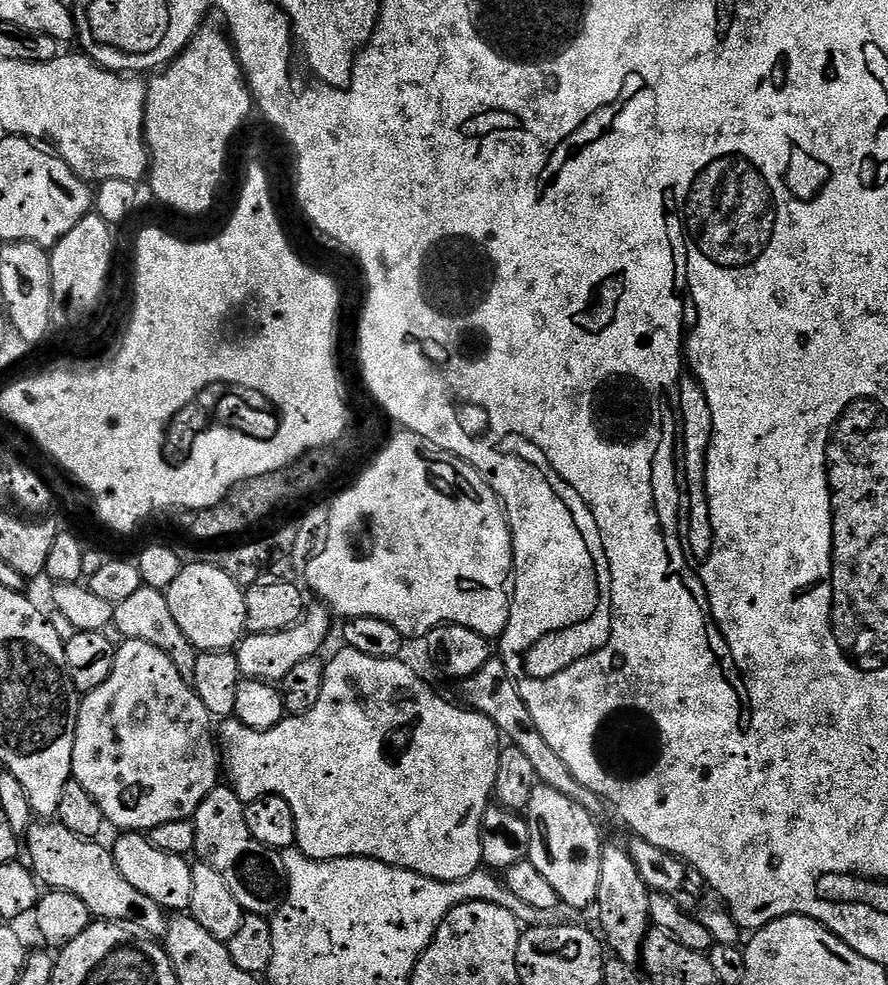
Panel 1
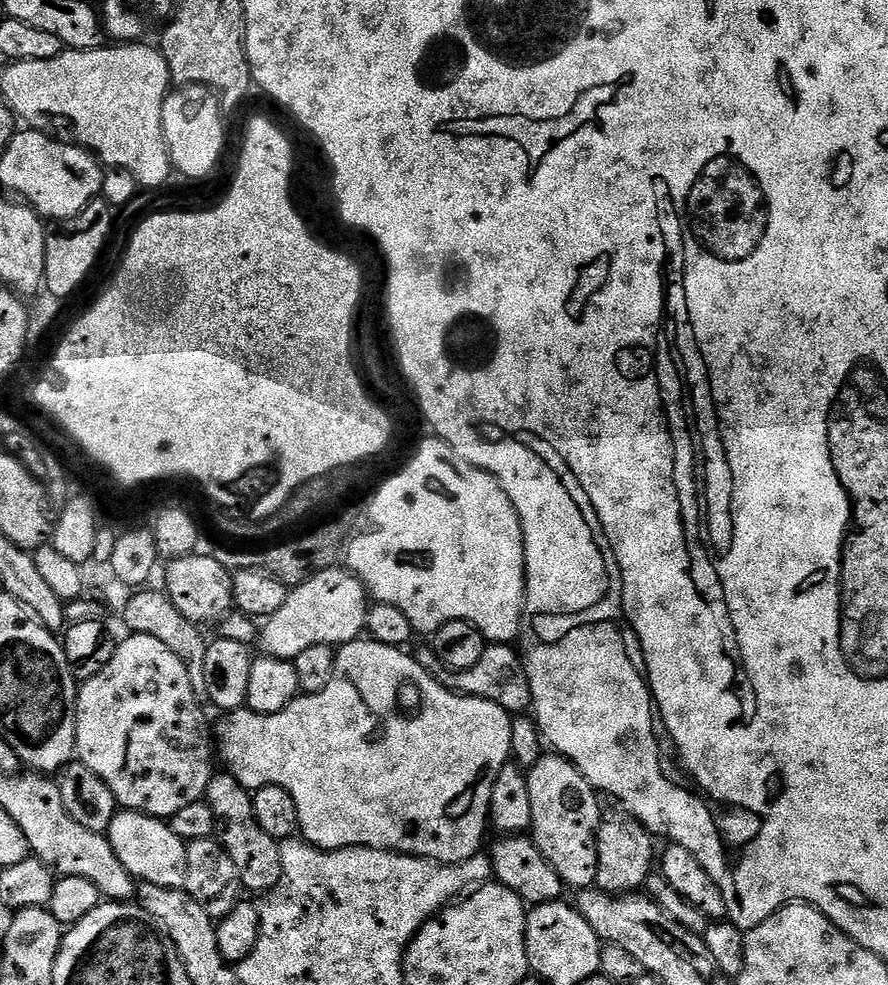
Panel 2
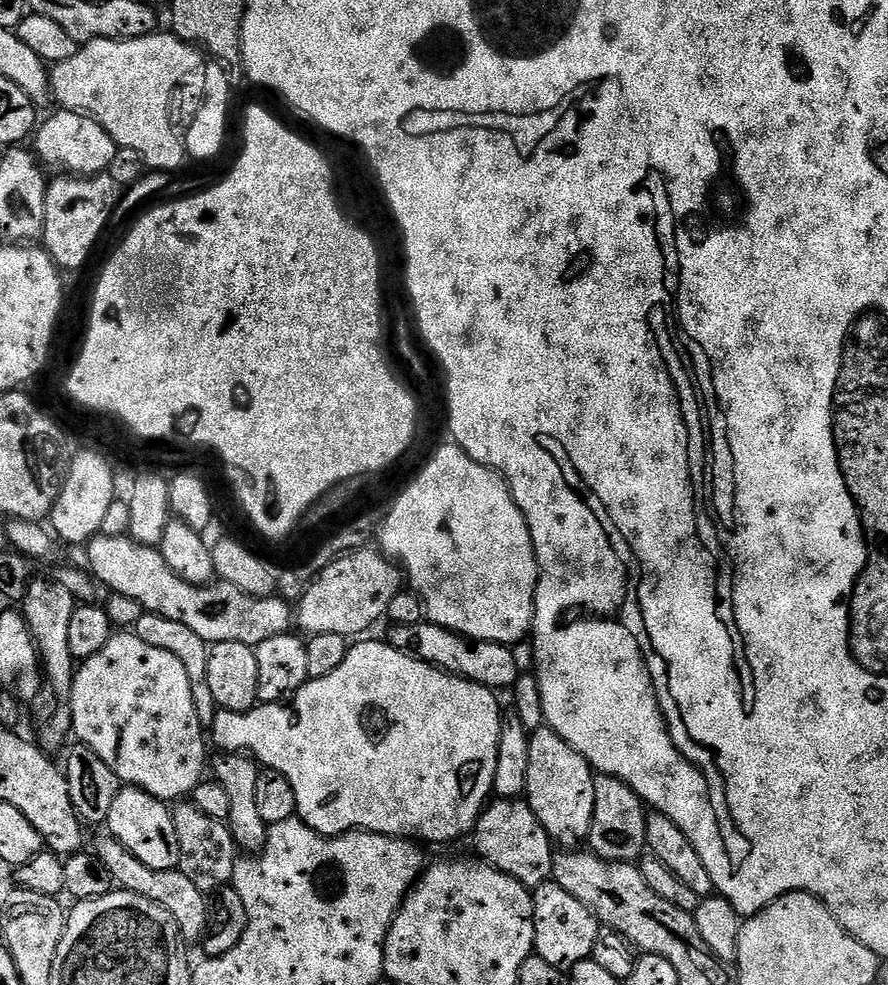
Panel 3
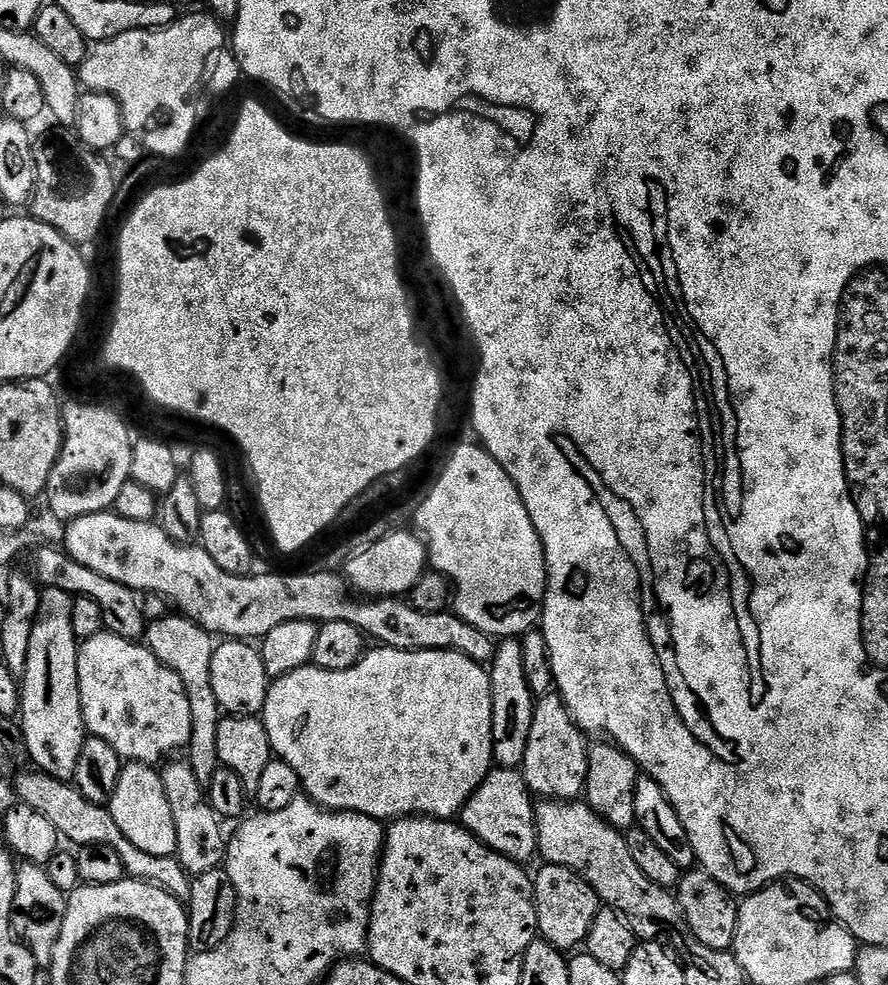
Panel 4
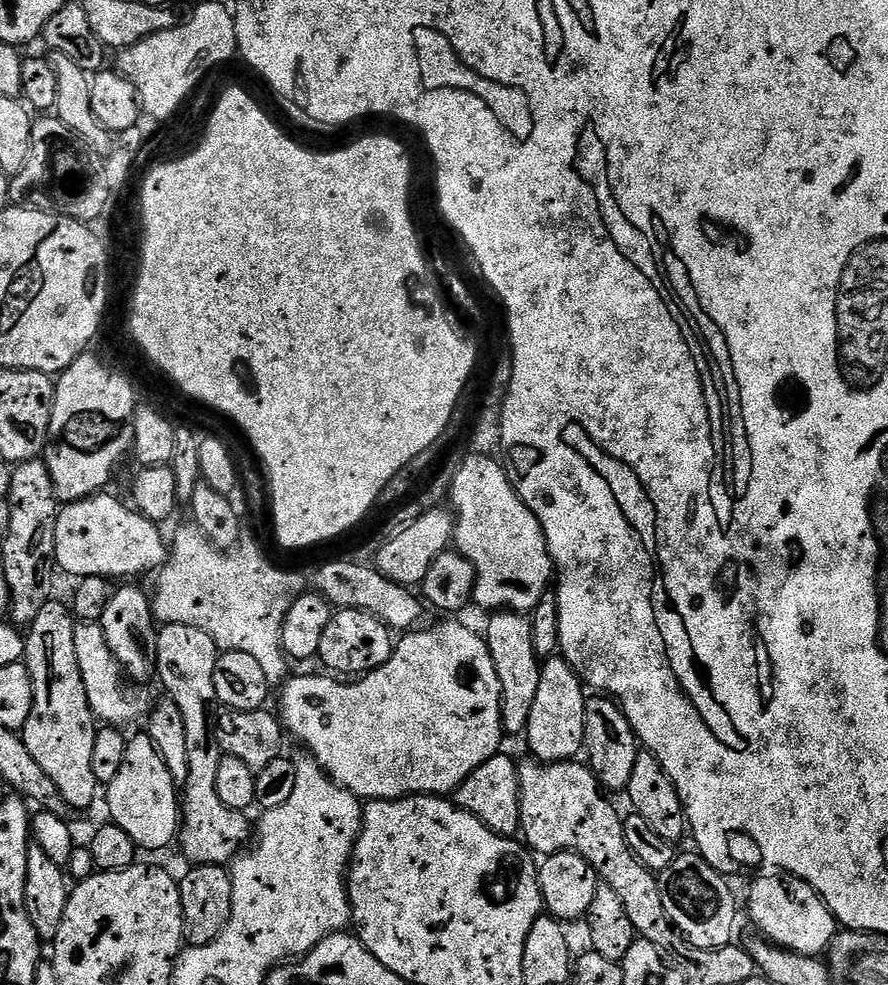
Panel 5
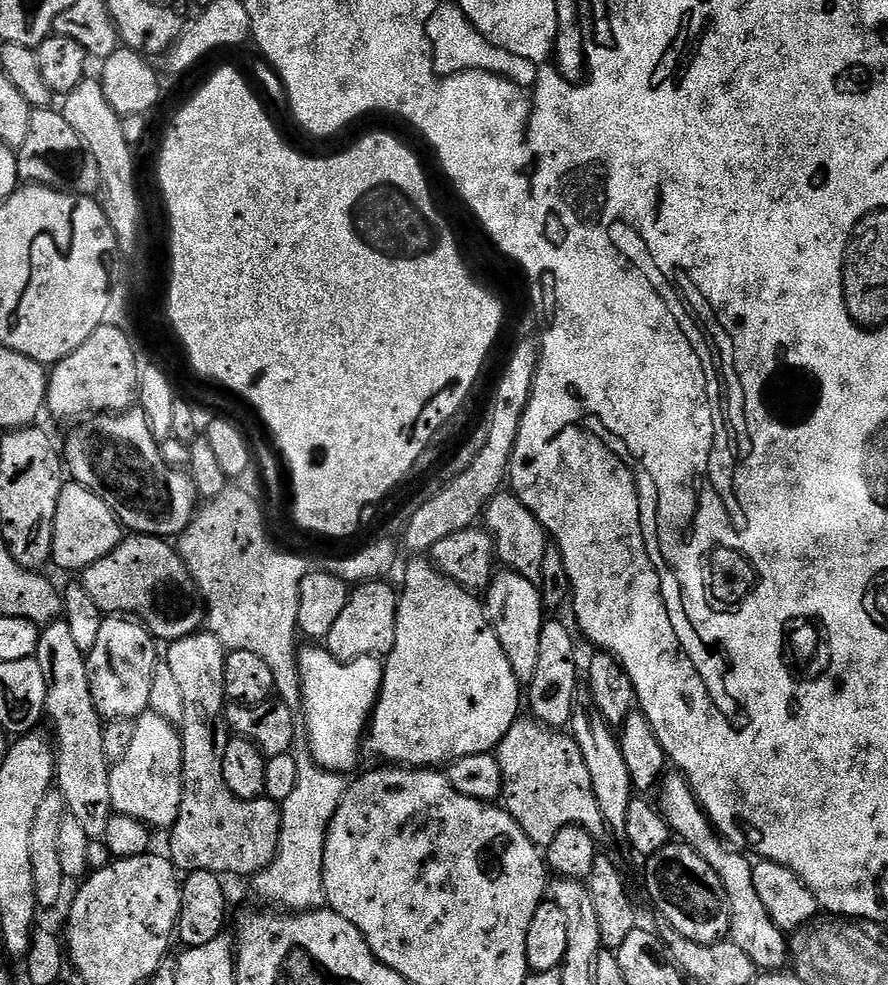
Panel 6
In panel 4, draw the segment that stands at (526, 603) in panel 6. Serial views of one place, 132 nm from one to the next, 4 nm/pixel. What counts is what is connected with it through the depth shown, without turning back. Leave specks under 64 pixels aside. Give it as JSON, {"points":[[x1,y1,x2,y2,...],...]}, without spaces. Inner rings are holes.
{"points":[[508,638,497,643,496,657,488,668,490,690,492,691,492,758,501,768,519,769,526,758,526,746,530,746,530,725,534,722,536,700,530,686,526,683,526,669,522,662,520,640]]}

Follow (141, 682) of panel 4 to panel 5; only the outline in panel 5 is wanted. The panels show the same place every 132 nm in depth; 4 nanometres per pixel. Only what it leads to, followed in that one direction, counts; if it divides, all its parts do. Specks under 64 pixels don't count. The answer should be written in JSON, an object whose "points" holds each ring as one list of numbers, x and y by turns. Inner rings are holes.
{"points":[[80,622,74,630,74,651,78,657,78,670,82,670,82,682,86,686,86,698,90,698,92,713,97,721,108,726,125,726,135,720,143,721,151,712,153,697,143,692,143,687,129,682,120,663,114,658,110,646,106,642,106,634,99,623]]}

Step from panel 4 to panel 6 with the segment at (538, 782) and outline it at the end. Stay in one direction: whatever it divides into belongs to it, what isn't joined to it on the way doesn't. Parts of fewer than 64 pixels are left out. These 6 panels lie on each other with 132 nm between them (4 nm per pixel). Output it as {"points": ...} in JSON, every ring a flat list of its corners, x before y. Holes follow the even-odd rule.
{"points":[[560,618,545,619,542,626,542,639,538,641,538,670,534,673,531,684,526,688,526,704,532,707,531,715,541,724,547,724,549,728,564,730,571,725,572,712,576,709,576,694,582,684,582,672,576,669,576,640,573,629,563,624]]}

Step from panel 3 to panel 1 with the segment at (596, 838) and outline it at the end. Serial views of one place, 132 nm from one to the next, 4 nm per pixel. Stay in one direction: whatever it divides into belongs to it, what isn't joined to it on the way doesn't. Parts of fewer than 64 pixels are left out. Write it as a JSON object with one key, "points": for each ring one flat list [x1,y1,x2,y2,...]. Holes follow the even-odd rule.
{"points":[[605,843,600,853,602,879,598,882,595,911,600,911,600,928,603,939,615,959,639,965,644,955,644,940,652,924,650,918,650,890,638,874,638,866,627,847]]}

